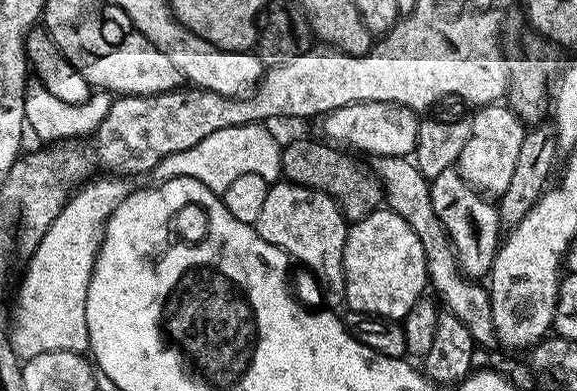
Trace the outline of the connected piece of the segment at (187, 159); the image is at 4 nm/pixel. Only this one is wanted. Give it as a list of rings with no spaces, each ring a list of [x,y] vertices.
[[[252,122],[239,128],[222,128],[220,132],[211,132],[211,136],[207,136],[207,140],[199,140],[199,143],[195,144],[195,148],[187,148],[187,152],[175,152],[175,156],[167,156],[167,160],[163,160],[158,164],[155,171],[156,177],[161,180],[167,178],[194,178],[220,195],[224,195],[225,189],[239,176],[247,176],[248,174],[258,174],[265,182],[272,184],[282,177],[282,143],[277,142],[276,136],[268,130],[269,128],[268,125]]]

